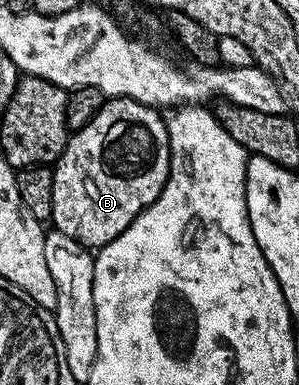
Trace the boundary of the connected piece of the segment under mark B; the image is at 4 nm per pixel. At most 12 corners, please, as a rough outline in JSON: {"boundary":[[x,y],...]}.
{"boundary":[[109,97],[52,166],[51,225],[104,246],[158,200],[159,109]]}

